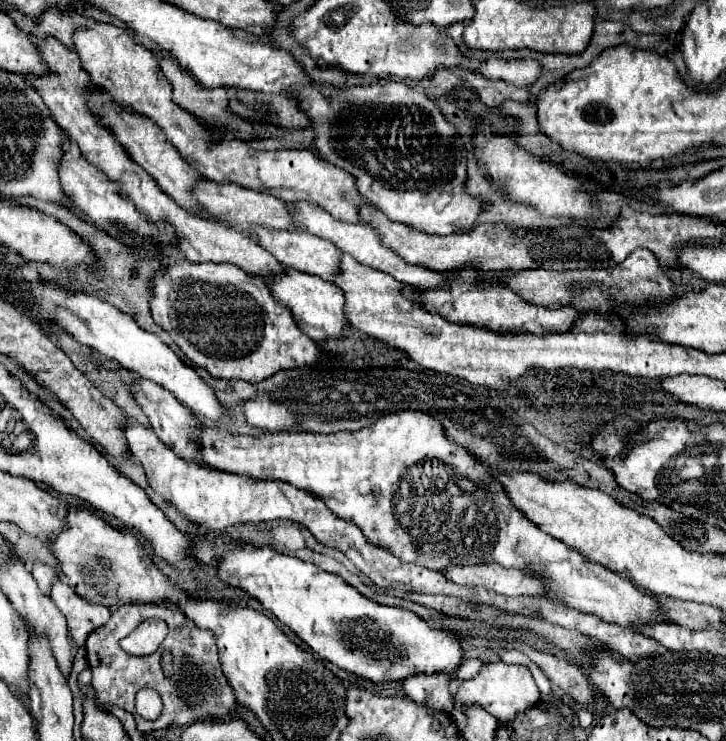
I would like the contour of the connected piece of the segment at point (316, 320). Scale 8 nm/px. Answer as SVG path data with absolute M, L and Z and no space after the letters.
M285 269L283 277L277 277L275 281L267 281L273 289L273 297L277 297L279 303L291 307L293 319L297 321L299 329L305 331L315 341L327 341L333 335L339 335L345 329L351 329L349 319L345 317L345 295L335 283L323 281L319 277L301 273L297 269Z

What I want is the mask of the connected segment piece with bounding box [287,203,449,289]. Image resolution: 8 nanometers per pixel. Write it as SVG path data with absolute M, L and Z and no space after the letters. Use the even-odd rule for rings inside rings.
M287 203L287 207L291 209L295 221L305 225L309 229L309 233L335 243L343 253L349 253L351 257L355 257L363 265L369 265L369 267L379 269L379 271L385 271L391 277L395 277L397 281L413 285L413 287L417 285L419 289L433 289L433 287L445 287L447 285L449 275L439 273L439 271L431 271L431 269L425 269L425 267L419 267L419 265L409 265L405 261L401 261L401 257L397 257L397 253L393 253L387 245L381 245L381 239L377 237L377 233L373 233L373 229L369 225L351 225L351 223L337 221L327 211L323 211L321 207L313 205L313 203Z

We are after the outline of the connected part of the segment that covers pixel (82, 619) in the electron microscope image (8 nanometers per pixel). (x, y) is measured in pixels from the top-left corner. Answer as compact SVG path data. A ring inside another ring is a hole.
M63 581L53 583L49 597L65 615L71 639L77 643L77 647L83 647L89 633L93 633L97 627L105 625L111 617L111 611L105 605L89 603L87 599L73 593L73 589Z

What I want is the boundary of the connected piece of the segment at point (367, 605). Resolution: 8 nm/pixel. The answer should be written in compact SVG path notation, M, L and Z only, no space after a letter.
M201 527L203 537L193 537L193 555L211 563L219 559L219 579L239 587L271 611L321 659L371 683L403 681L425 673L453 675L463 663L461 639L445 629L431 629L419 615L407 609L387 607L369 601L341 577L327 573L297 557L283 555L273 547L239 545L225 533L211 533Z

